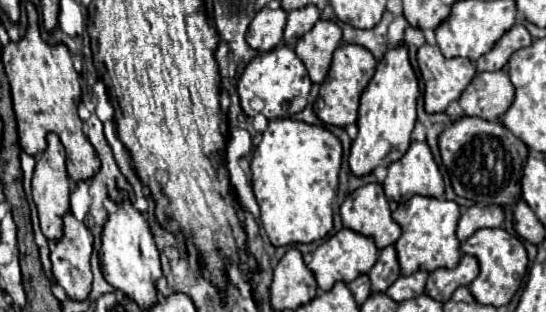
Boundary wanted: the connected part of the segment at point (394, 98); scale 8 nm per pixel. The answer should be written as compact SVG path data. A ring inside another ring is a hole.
M397 46L389 50L383 56L383 60L377 64L375 76L361 94L359 120L357 120L359 134L353 140L349 154L349 168L353 176L363 178L379 166L389 166L393 160L399 160L409 150L411 132L417 120L415 114L417 96L419 96L419 82L409 64L407 48Z

